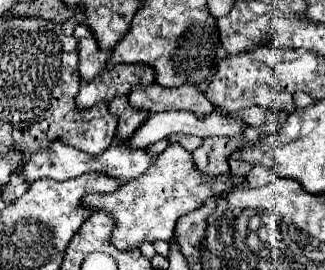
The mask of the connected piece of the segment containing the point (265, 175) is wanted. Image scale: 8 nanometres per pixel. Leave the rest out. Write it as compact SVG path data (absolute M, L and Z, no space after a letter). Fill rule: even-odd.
M258 164L258 166L254 166L248 172L248 186L250 188L256 188L256 186L264 186L264 184L268 184L268 182L272 182L274 178L278 176L278 172L274 170L274 168L268 168L268 166L262 166L262 164Z

